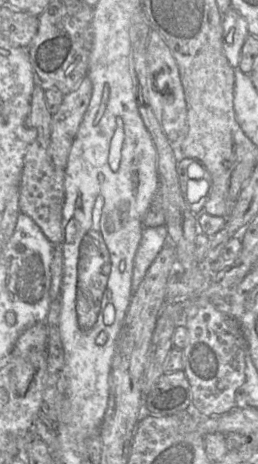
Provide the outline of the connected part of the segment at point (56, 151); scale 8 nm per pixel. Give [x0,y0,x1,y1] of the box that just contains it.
[49,76,92,169]

